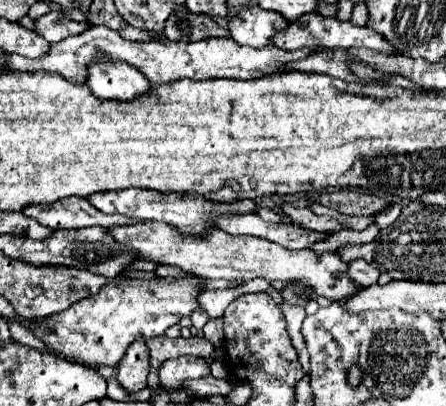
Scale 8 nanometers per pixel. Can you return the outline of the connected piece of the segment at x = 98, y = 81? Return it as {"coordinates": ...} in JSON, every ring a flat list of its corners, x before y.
{"coordinates":[[107,57,95,59,89,65,85,85,99,99,121,99,121,101,135,99,137,95,147,93,151,89,151,83,147,81,147,77,143,77,139,69]]}

